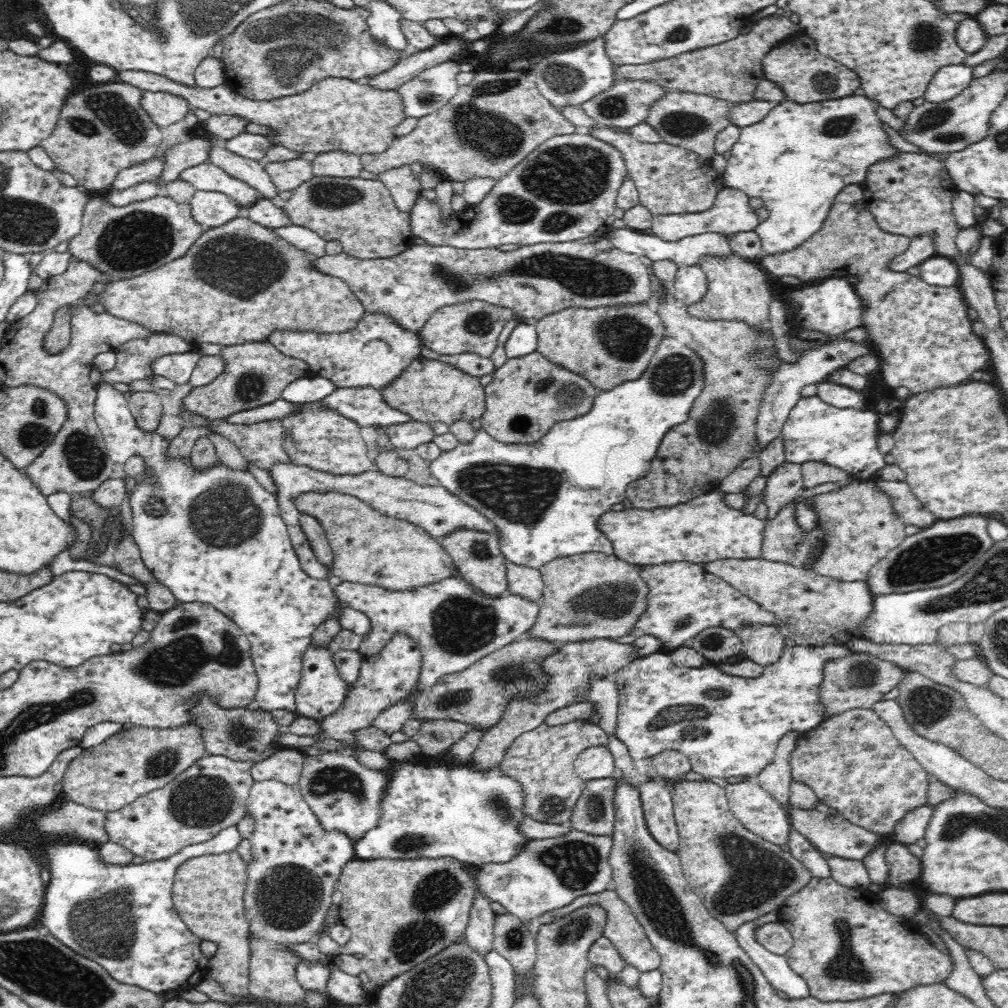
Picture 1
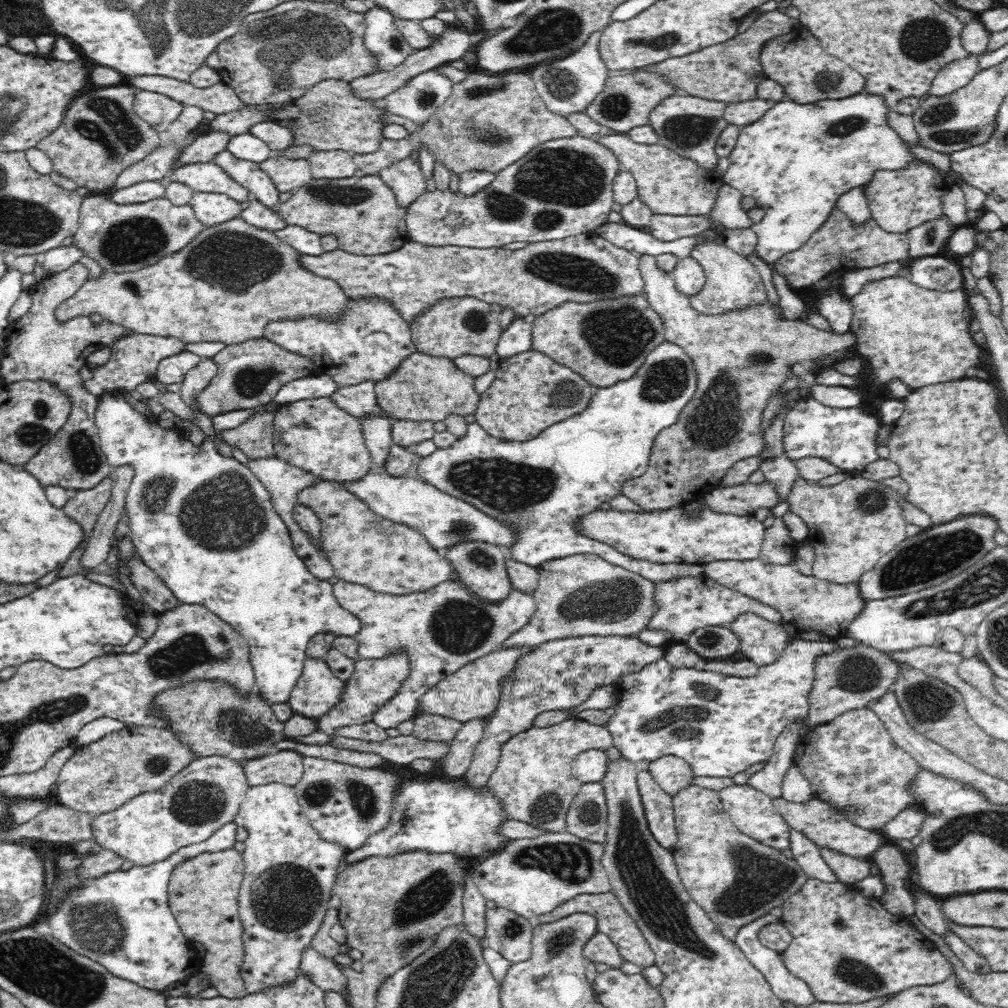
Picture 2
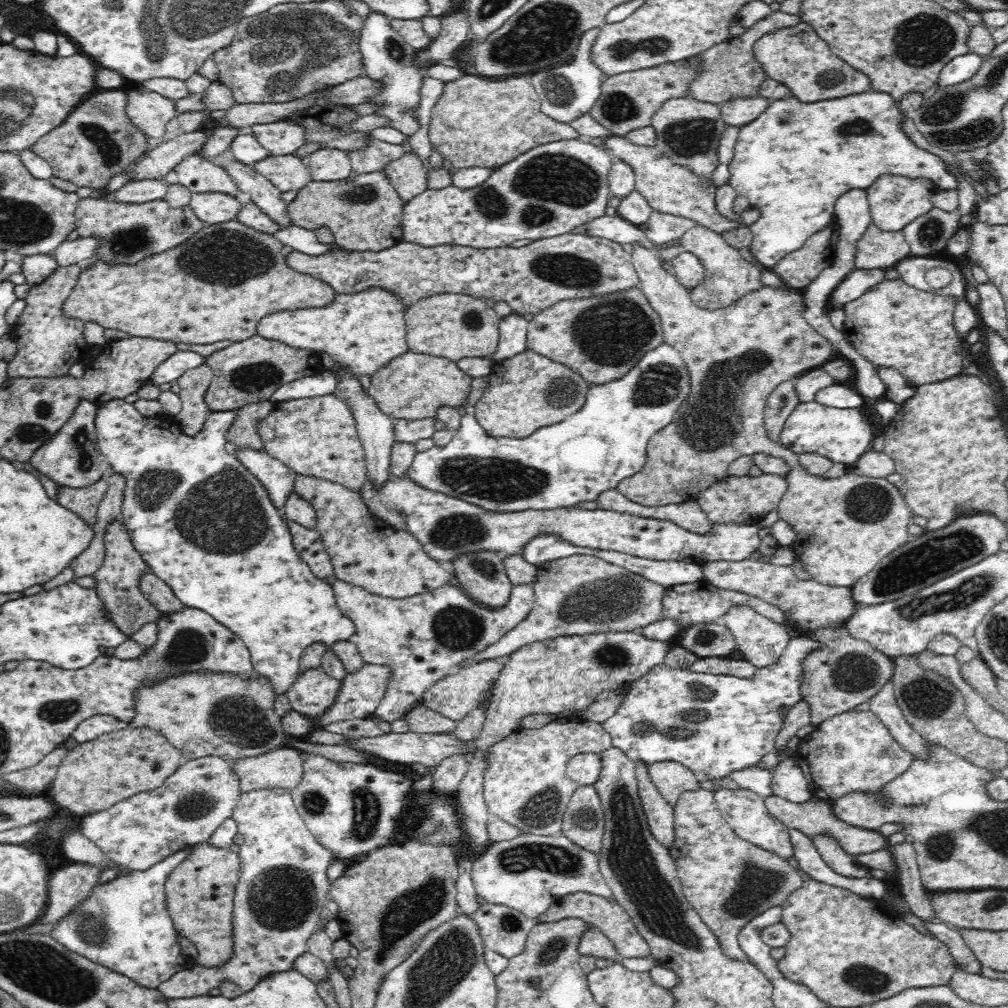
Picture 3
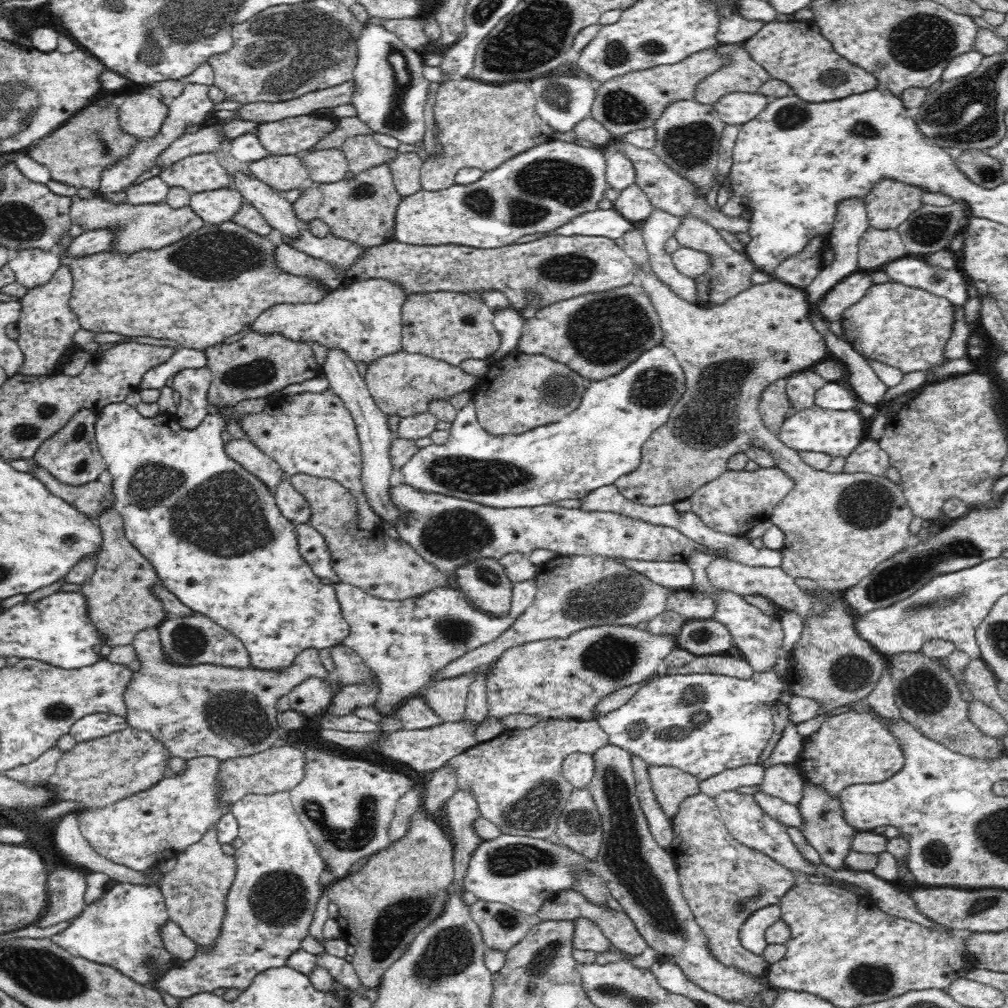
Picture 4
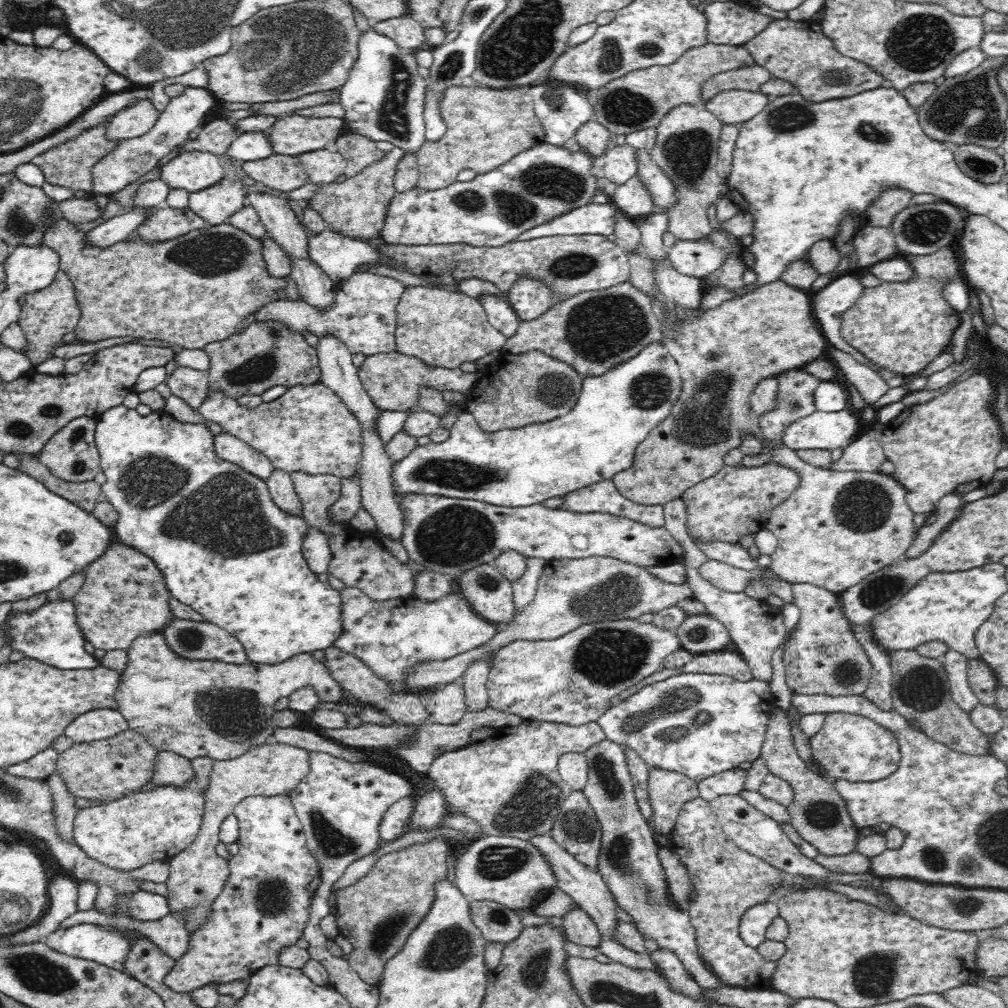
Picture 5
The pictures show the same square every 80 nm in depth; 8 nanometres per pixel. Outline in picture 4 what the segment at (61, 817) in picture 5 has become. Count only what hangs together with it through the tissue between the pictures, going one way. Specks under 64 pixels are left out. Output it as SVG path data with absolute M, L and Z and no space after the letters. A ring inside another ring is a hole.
M76 812L65 814L56 826L55 835L56 846L69 860L69 864L86 868L90 872L104 872L110 881L136 884L146 882L145 873L114 863L98 854L79 829Z

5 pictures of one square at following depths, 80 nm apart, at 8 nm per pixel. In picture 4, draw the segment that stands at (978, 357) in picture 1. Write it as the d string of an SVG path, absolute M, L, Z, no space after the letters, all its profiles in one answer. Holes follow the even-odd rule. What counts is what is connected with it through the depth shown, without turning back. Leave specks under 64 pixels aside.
M870 228L860 240L858 266L864 271L880 270L886 263L910 256L897 230ZM829 231L809 240L800 253L784 258L784 261L776 266L772 276L783 283L804 290L826 266L822 254L828 244L831 244L830 237ZM896 281L872 285L866 294L858 302L848 306L841 316L845 339L866 359L900 369L904 374L923 371L927 376L936 373L949 361L944 356L944 348L952 332L953 320L954 305L947 298Z

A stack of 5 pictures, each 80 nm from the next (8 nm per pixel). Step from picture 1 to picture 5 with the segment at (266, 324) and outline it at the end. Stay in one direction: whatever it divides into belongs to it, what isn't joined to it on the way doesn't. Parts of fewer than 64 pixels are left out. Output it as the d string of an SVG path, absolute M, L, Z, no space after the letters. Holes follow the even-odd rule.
M60 211L51 229L44 235L44 245L59 255L60 268L73 282L74 297L80 309L75 333L80 341L94 342L131 336L178 344L183 349L200 350L208 343L231 337L244 318L256 314L264 305L277 300L303 300L291 276L269 274L264 260L264 242L228 222L221 225L207 223L202 229L162 244L134 240L118 242L104 249L87 248L84 238L84 233L79 232L74 225L70 226L60 216Z

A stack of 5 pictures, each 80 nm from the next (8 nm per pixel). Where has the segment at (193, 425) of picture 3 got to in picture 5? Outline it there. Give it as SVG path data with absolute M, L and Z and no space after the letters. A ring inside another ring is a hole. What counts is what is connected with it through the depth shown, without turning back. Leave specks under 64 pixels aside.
M176 367L176 370L167 376L166 383L170 387L172 394L176 394L192 407L192 410L199 413L200 405L209 394L209 376L207 370L194 370L188 367Z

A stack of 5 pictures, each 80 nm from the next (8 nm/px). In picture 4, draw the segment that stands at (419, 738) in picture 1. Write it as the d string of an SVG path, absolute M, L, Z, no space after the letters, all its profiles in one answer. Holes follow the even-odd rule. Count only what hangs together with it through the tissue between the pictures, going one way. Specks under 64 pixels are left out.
M422 696L410 697L403 705L399 706L395 716L400 719L405 730L428 730L428 728L446 724L425 703Z

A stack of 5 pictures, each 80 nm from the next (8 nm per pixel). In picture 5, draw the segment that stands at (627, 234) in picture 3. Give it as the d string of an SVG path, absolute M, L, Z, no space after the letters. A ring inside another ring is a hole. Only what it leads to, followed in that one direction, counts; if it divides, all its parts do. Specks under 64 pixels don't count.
M592 202L526 230L516 241L526 242L526 240L534 240L534 238L586 234L608 237L614 235L618 212L619 210L612 203L595 204Z

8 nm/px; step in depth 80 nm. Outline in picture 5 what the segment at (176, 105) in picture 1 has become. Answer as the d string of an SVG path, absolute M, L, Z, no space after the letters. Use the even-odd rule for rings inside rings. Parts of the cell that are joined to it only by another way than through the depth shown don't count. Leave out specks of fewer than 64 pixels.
M151 97L133 100L133 104L119 110L116 115L110 118L108 139L124 141L144 136L156 126L160 114L162 112L155 108Z

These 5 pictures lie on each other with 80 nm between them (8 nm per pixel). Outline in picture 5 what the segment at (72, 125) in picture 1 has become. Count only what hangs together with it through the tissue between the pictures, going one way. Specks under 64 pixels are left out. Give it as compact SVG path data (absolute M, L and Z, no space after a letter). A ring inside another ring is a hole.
M110 121L88 127L81 134L70 138L70 140L55 148L50 148L47 152L38 154L31 161L44 171L44 177L46 177L48 183L75 191L86 190L92 195L94 187L92 168L96 166L97 162L100 162L100 159L114 152L122 142L118 139L108 139L108 126L110 126Z

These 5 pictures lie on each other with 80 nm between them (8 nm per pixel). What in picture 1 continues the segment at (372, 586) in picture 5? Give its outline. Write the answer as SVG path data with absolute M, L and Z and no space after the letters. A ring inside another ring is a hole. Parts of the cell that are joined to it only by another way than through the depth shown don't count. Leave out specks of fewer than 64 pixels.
M312 491L300 494L294 504L300 513L314 517L322 525L333 552L333 575L343 581L404 591L440 582L454 574L454 561L440 540L432 538L421 526L374 510L359 498L336 492Z

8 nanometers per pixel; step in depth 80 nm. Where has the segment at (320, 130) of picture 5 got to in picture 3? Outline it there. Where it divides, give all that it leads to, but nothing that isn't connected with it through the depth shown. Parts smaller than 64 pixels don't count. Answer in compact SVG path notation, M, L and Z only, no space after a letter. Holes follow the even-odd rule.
M283 120L256 124L249 130L272 156L292 154L305 143L305 128Z

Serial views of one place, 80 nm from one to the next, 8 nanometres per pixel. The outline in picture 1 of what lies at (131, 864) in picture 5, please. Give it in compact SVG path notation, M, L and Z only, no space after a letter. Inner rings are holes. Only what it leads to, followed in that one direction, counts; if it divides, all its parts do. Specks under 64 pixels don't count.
M208 755L189 766L182 774L175 776L166 786L139 796L132 804L107 813L105 827L110 840L131 850L146 861L160 861L178 854L185 846L206 842L221 830L237 826L244 818L250 789L255 783L251 773L255 761L240 762L222 755Z

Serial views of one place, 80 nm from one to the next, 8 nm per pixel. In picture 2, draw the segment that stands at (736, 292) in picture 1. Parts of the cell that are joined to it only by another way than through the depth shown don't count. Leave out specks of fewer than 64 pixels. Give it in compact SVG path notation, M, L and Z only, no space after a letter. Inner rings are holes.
M706 242L698 246L691 257L700 263L706 277L702 290L696 296L689 298L694 310L706 315L719 315L766 303L766 288L762 276L758 273L756 266L745 256L723 244Z

